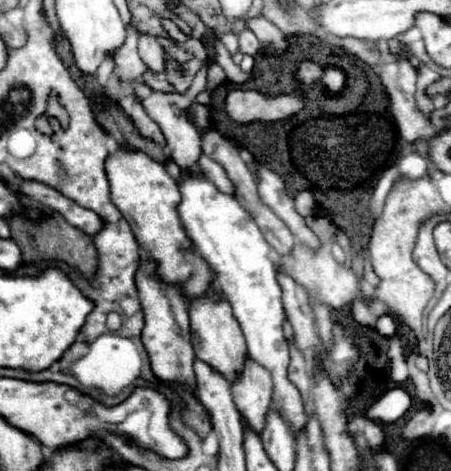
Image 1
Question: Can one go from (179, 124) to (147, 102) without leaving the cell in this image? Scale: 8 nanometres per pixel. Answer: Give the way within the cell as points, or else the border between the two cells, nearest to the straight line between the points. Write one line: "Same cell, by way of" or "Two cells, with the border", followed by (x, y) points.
Same cell, by way of (163, 114)

